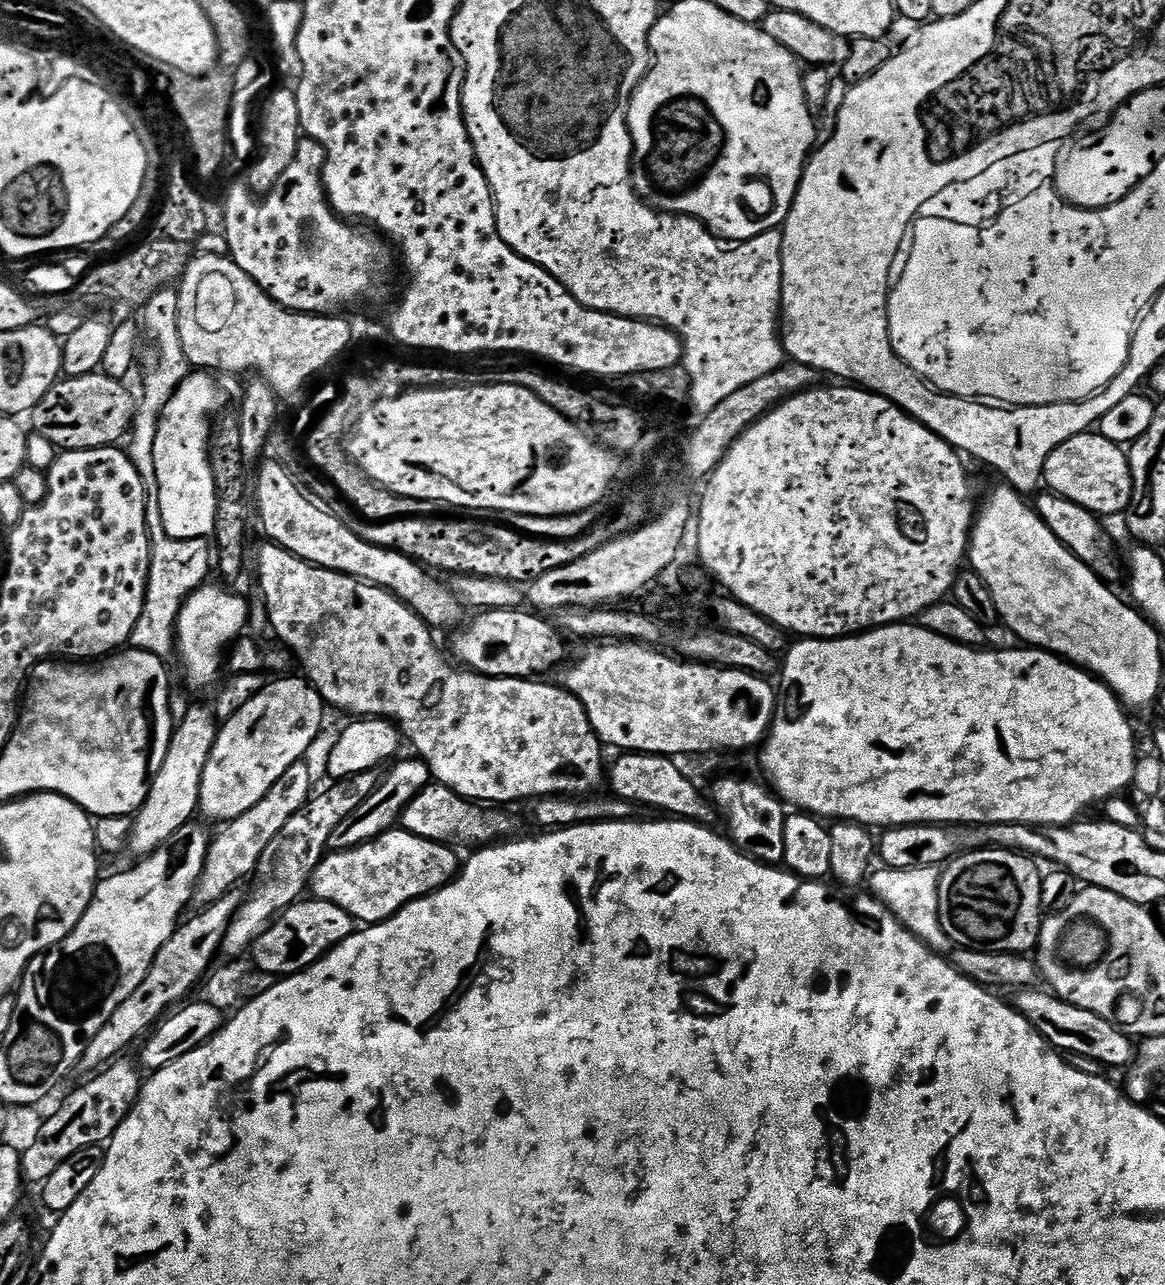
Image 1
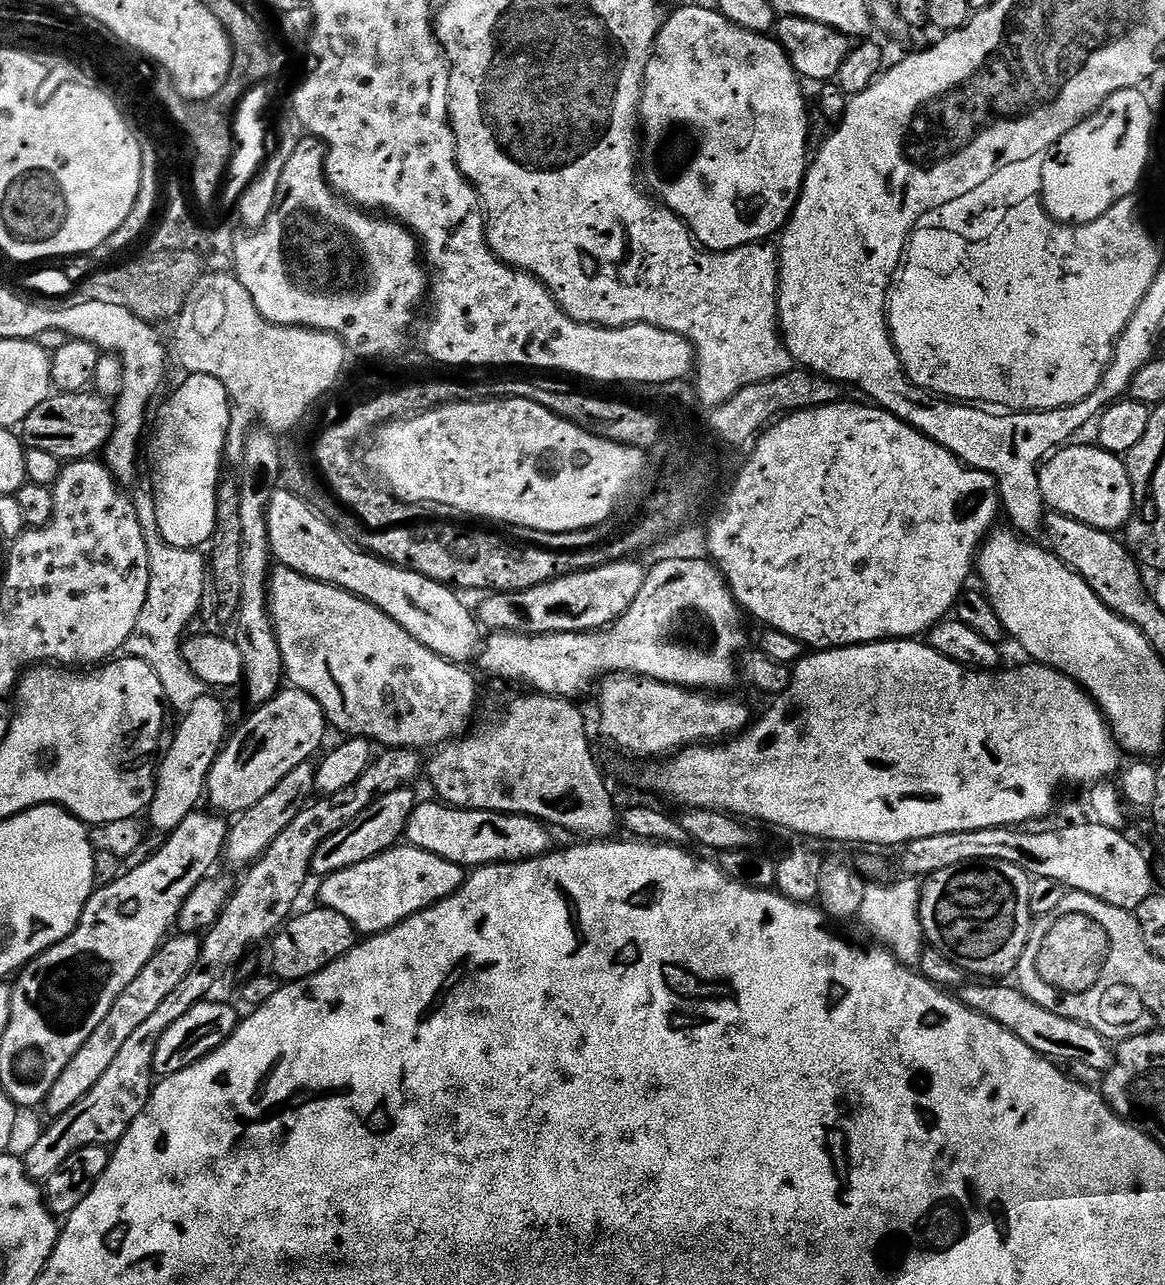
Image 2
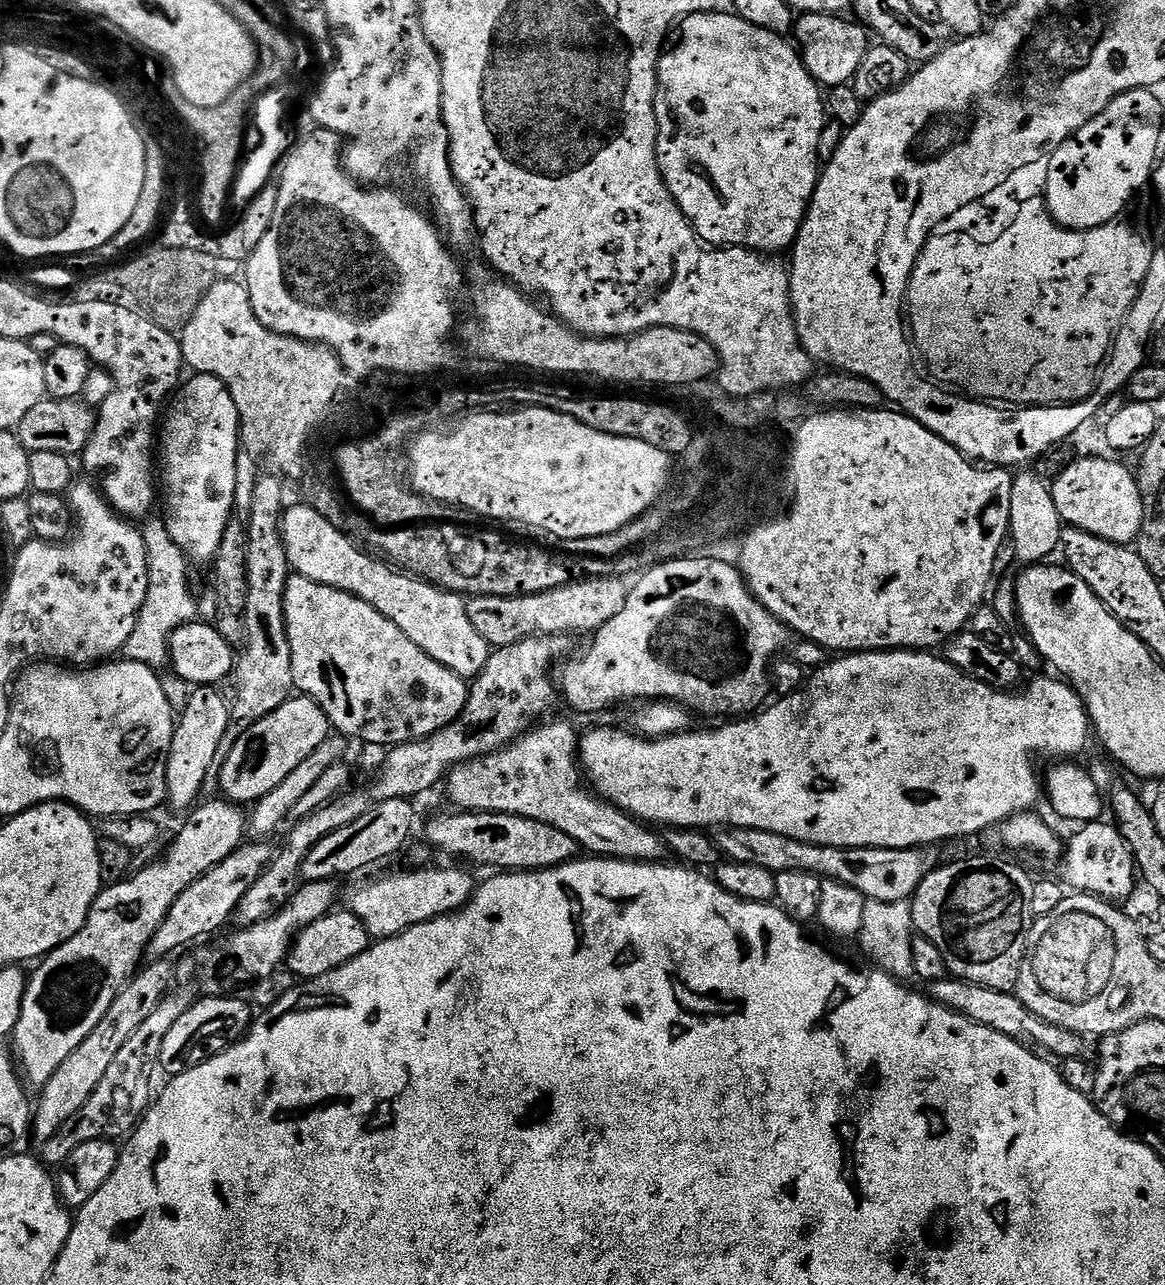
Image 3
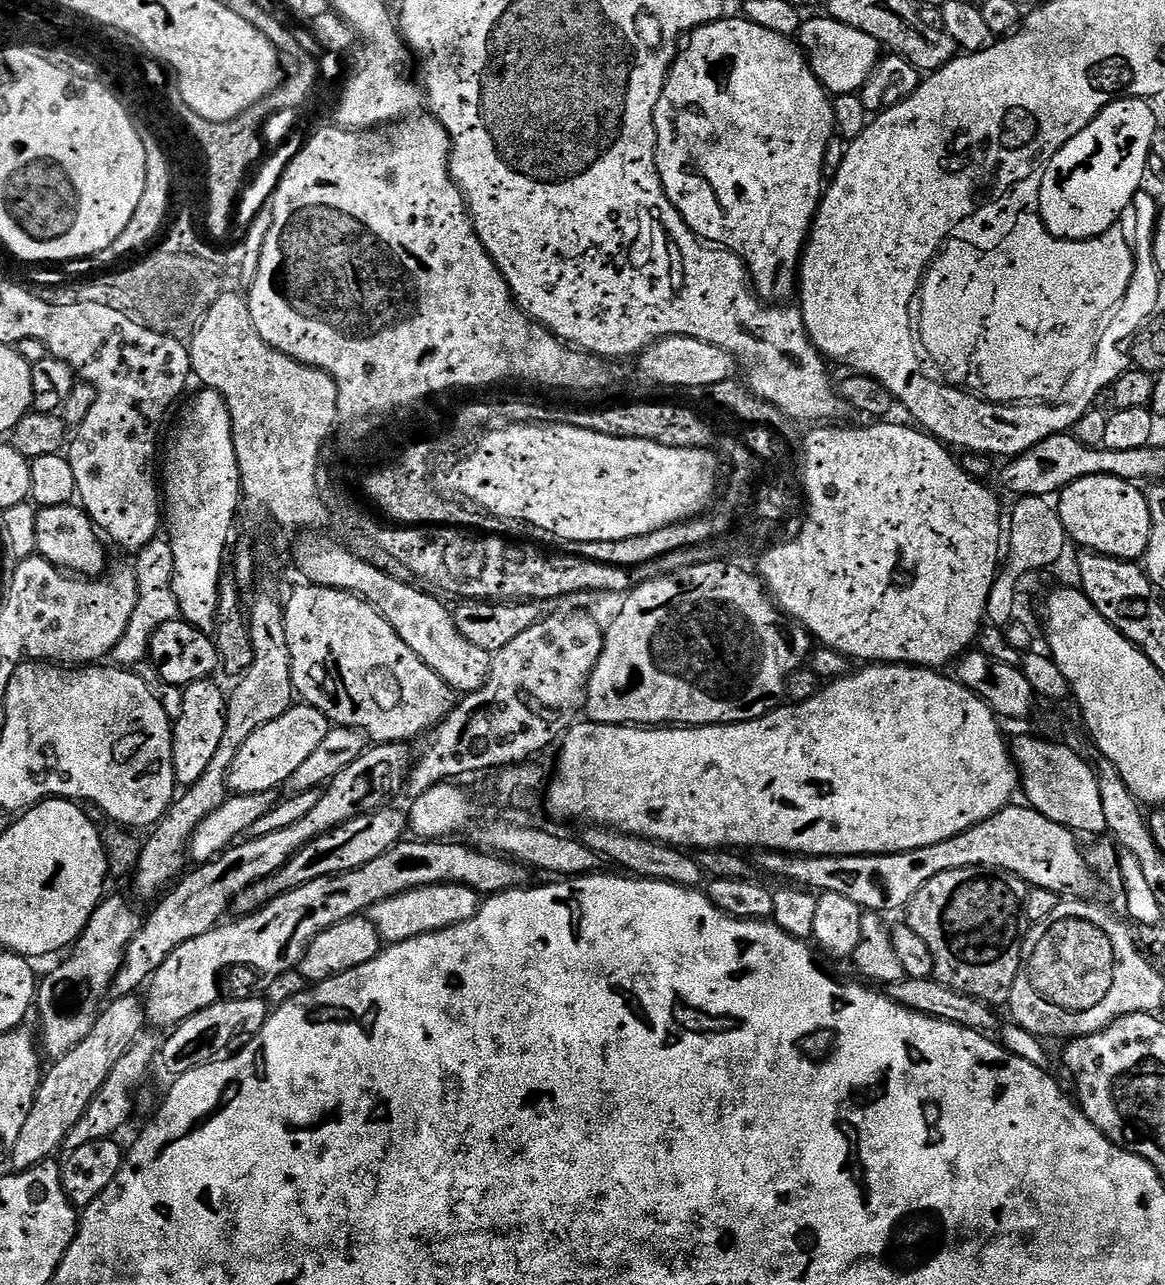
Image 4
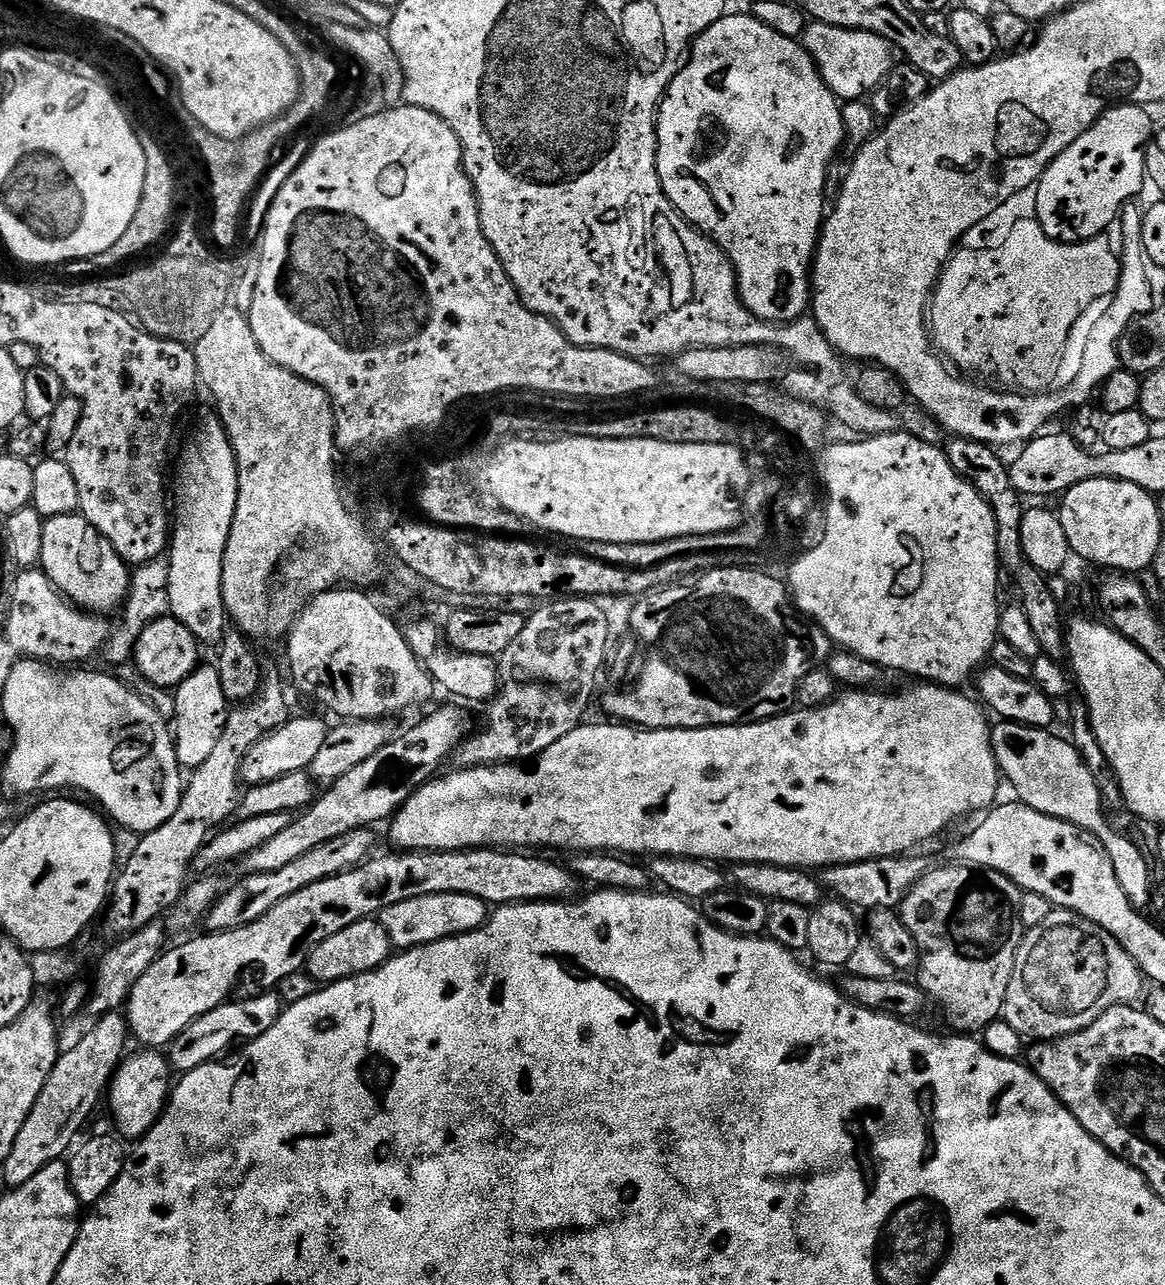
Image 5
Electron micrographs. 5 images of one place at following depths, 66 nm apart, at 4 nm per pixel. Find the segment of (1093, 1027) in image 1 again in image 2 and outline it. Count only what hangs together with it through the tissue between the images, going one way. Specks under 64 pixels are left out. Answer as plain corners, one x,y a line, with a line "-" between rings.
984,982
984,985
971,985
971,983
969,983
967,987
963,989
962,999
964,1003
969,1004
971,1008
977,1009
991,1017
992,1020
1011,1029
1016,1036
1025,1040
1030,1047
1051,1058
1053,1061
1064,1062
1060,1060
1077,1060
1078,1063
1085,1064
1088,1068
1101,1068
1101,1070
1109,1067
1114,1052
1113,1049
1108,1049
1110,1040
1103,1032
1098,1031
1097,1028
1092,1028
1089,1024
1083,1024
1081,1020
1071,1020
1068,1016
1063,1016
1054,1010
1050,1010
1046,1006
1042,1006
1037,1000
1032,1000
1025,992
1021,992
1019,987
1012,986
1012,988
1007,988
1004,984
1007,983

